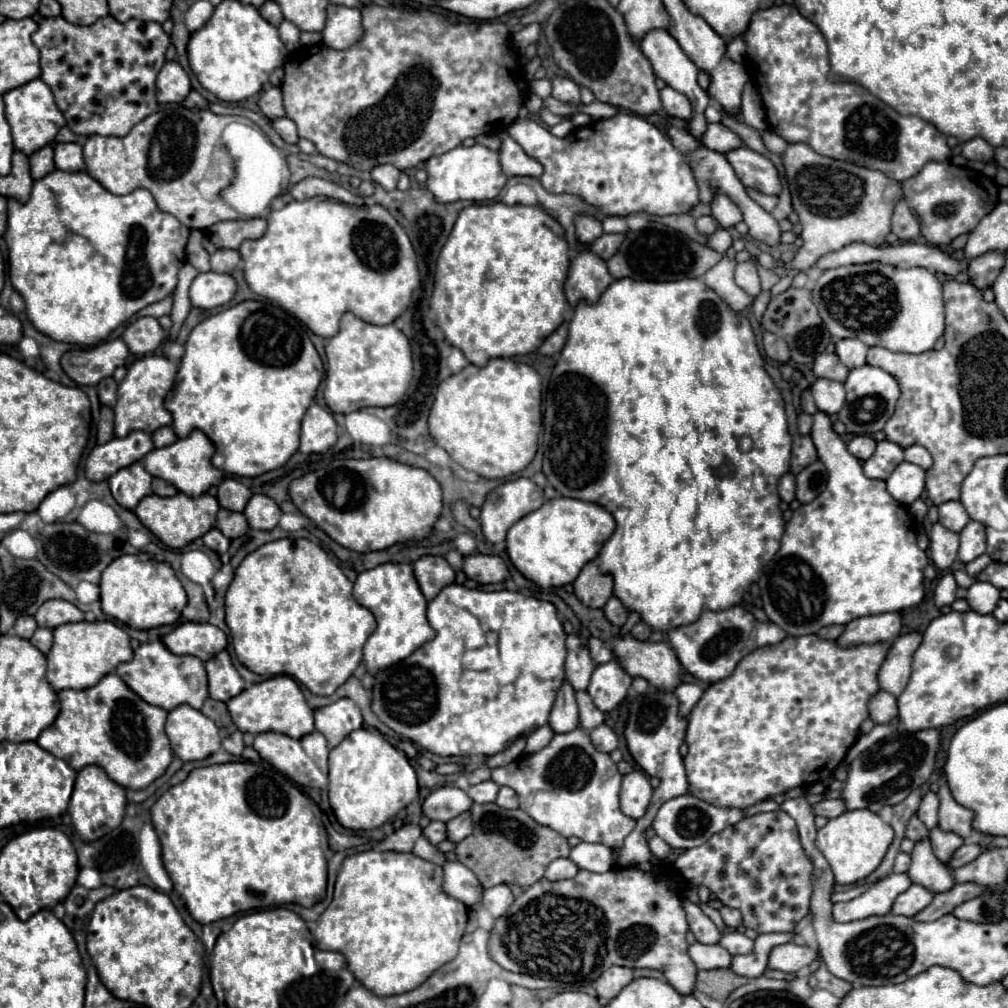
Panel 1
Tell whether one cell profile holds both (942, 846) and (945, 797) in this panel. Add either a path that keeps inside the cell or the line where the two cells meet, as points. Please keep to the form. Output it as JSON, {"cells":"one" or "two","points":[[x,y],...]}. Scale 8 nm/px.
{"cells":"two","points":[[938,826],[941,827],[943,831],[952,831],[953,833],[957,833],[957,835],[960,835],[964,838]]}

